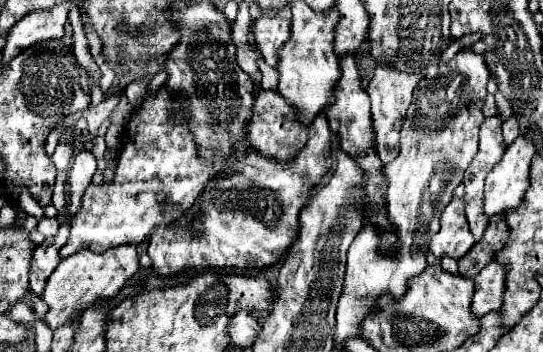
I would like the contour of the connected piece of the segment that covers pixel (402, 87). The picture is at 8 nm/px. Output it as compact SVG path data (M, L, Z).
M376 64L376 68L374 68L374 76L368 82L366 92L372 98L372 124L374 124L374 132L376 132L376 150L384 164L392 162L394 156L398 156L398 148L400 148L398 134L400 134L402 122L404 122L406 110L412 102L412 92L420 80L424 80L424 76L406 76L396 66L390 68L390 64Z

